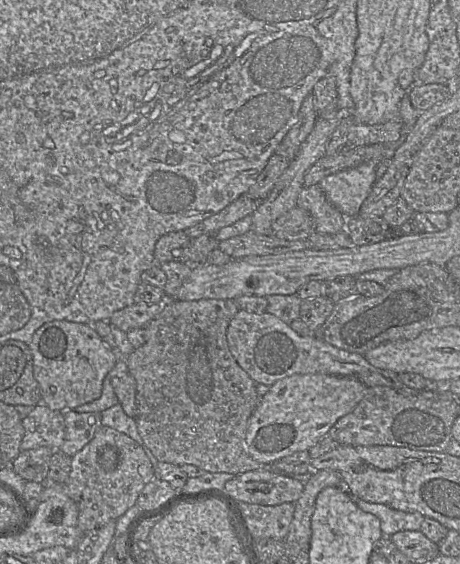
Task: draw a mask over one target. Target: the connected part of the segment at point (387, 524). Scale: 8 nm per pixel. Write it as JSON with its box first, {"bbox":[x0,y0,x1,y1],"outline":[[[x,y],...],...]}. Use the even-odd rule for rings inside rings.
{"bbox":[339,481,424,536],"outline":[[[341,481],[339,488],[348,493],[356,505],[364,512],[375,515],[380,520],[383,535],[392,536],[405,530],[420,530],[424,516],[418,512],[400,511],[384,504],[371,503],[349,493],[349,488]]]}

